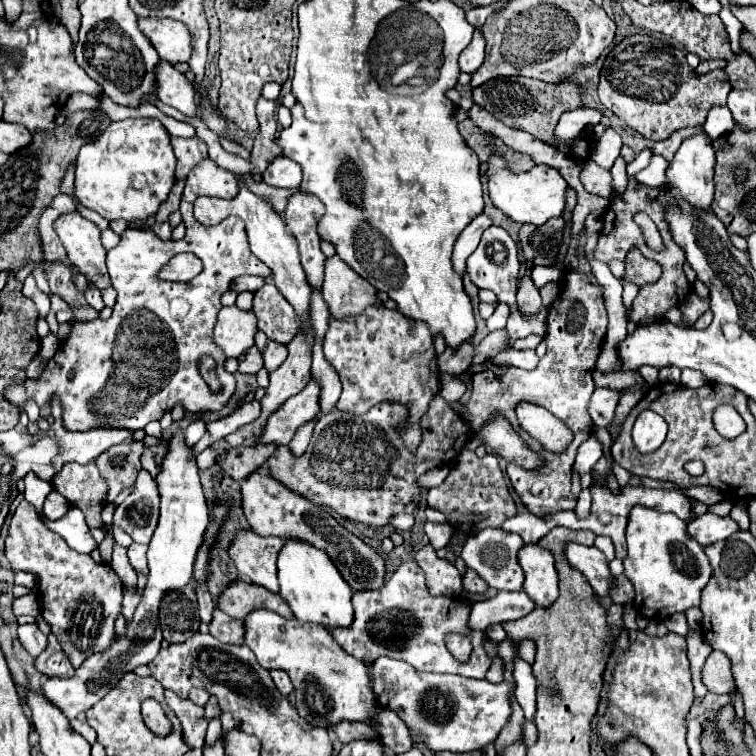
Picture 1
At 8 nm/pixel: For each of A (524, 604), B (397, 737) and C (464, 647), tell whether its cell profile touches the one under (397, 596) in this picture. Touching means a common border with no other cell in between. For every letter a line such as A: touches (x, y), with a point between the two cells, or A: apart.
A: touches (468, 623)
B: touches (344, 649)
C: touches (449, 650)

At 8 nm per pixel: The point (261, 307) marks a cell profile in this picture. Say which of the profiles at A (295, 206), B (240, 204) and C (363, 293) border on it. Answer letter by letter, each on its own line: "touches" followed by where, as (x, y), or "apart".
A: apart
B: touches (287, 301)
C: apart

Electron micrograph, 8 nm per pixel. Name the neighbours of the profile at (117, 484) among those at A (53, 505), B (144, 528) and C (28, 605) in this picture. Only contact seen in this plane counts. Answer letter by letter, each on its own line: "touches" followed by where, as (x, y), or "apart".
A: apart
B: touches (136, 478)
C: apart

